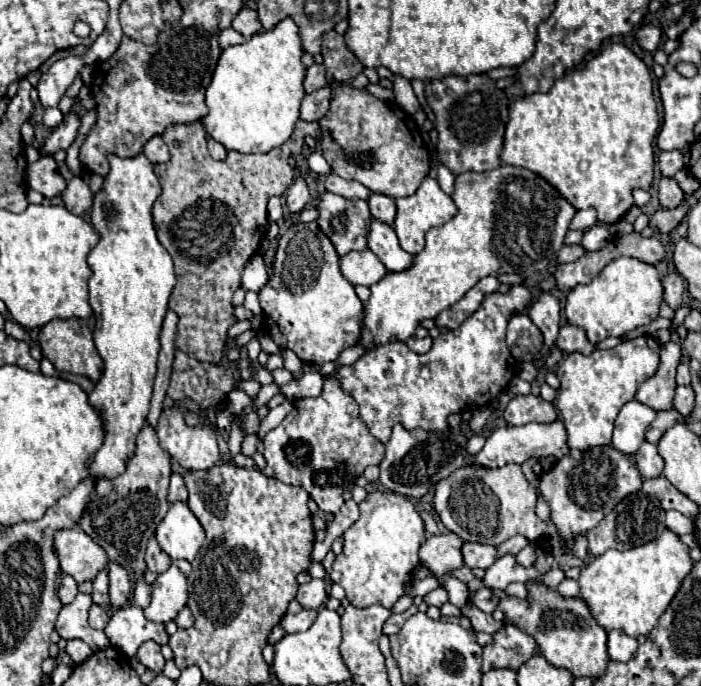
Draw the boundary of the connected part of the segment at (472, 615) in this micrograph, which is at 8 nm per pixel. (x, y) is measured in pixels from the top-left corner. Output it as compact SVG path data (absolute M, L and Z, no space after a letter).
M464 606L462 614L466 614L472 622L472 628L476 632L486 632L486 634L496 634L502 628L502 622L496 622L490 614L484 614L476 606Z

